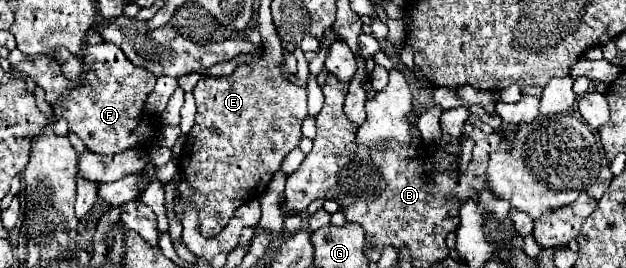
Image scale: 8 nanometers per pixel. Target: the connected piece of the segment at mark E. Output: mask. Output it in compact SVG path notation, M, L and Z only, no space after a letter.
M266 54L252 64L238 66L232 76L200 80L192 90L198 112L178 158L178 168L194 186L192 200L200 210L200 232L204 238L220 234L228 218L244 202L264 196L284 156L298 146L300 126L308 114L306 88L292 84L280 74L280 68L276 68L280 60L272 60Z

